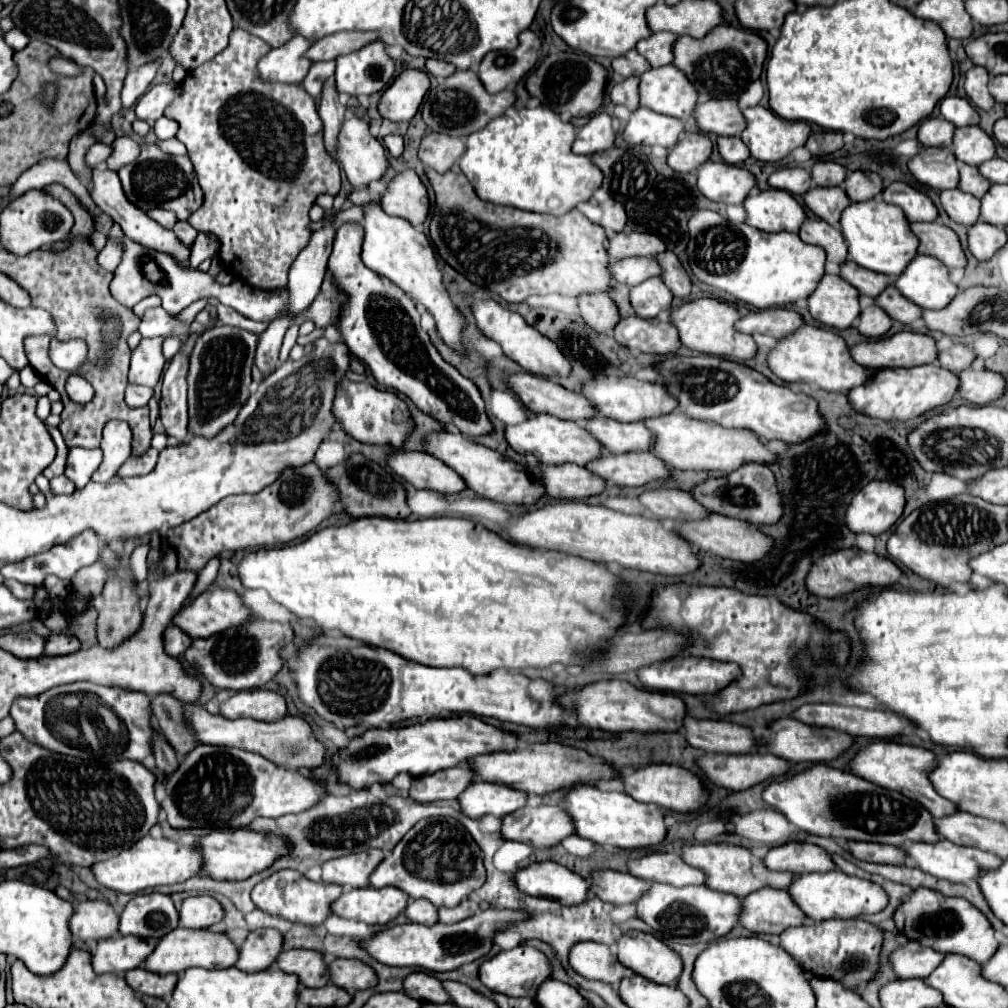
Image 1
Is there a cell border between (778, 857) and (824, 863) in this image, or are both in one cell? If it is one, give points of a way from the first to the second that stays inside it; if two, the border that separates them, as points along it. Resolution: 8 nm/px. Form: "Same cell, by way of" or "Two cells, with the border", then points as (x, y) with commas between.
Same cell, by way of (780, 855)

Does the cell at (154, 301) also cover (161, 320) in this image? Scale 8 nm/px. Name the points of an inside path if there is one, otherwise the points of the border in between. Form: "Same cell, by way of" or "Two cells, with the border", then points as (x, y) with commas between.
Two cells, with the border (140, 317), (145, 313), (145, 310), (149, 310), (149, 308), (157, 308), (157, 306), (162, 305)

